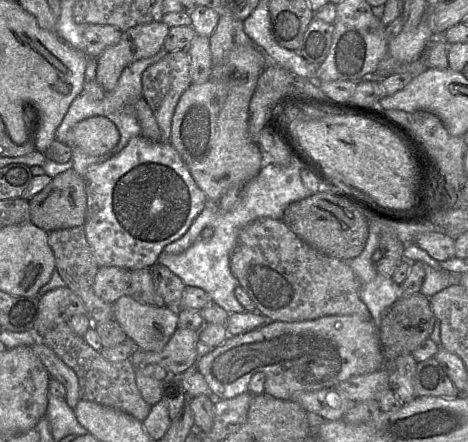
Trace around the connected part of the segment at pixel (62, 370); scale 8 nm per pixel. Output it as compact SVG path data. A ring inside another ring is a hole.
M36 342L31 346L31 349L46 368L50 377L63 384L66 389L65 400L71 408L74 408L80 400L79 382L76 373L44 343Z

